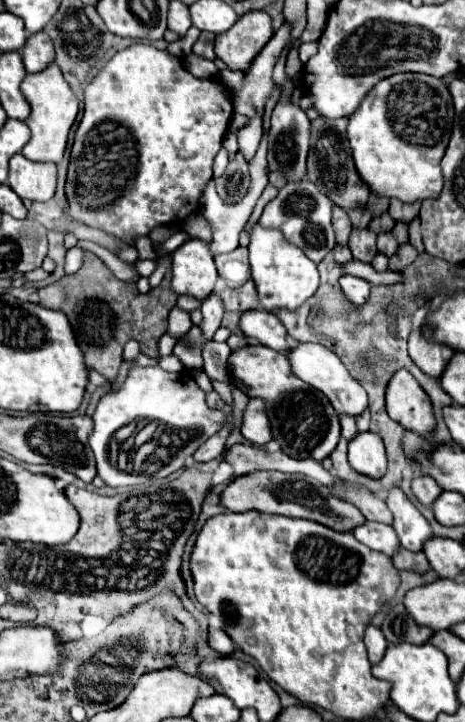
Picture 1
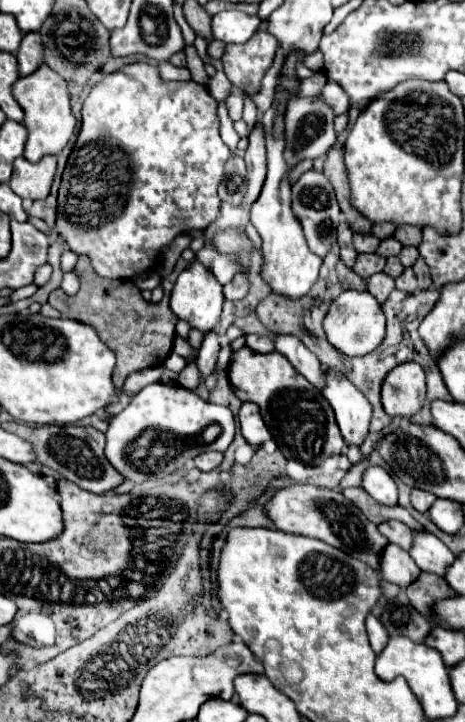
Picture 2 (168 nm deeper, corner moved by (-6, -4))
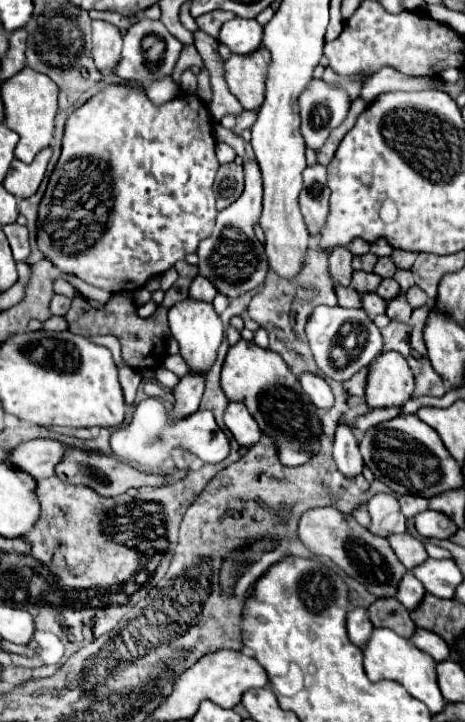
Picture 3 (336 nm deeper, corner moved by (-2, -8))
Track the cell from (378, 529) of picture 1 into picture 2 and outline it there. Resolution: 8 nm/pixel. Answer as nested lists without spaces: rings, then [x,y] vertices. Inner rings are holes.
[[[389,543],[389,547],[385,547],[385,551],[381,555],[381,573],[383,573],[385,581],[395,583],[401,589],[411,585],[413,579],[417,579],[421,575],[419,567],[411,559],[411,555],[407,551],[403,551],[401,547],[395,547],[393,543]]]

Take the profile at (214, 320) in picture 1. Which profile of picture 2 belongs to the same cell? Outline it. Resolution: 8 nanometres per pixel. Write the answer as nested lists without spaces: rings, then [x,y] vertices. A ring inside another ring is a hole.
[[[211,333],[211,335],[205,335],[203,339],[203,345],[199,349],[199,355],[195,359],[195,365],[201,373],[201,377],[209,377],[215,369],[215,363],[217,363],[217,355],[219,355],[219,341],[217,341],[217,333]]]

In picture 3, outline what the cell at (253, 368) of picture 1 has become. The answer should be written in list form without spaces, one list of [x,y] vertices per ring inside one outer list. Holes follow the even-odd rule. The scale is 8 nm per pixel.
[[[241,339],[227,351],[221,369],[221,387],[229,401],[245,403],[261,431],[271,435],[283,465],[303,465],[317,453],[321,439],[321,419],[313,409],[305,409],[309,405],[303,403],[299,381],[279,355]]]

